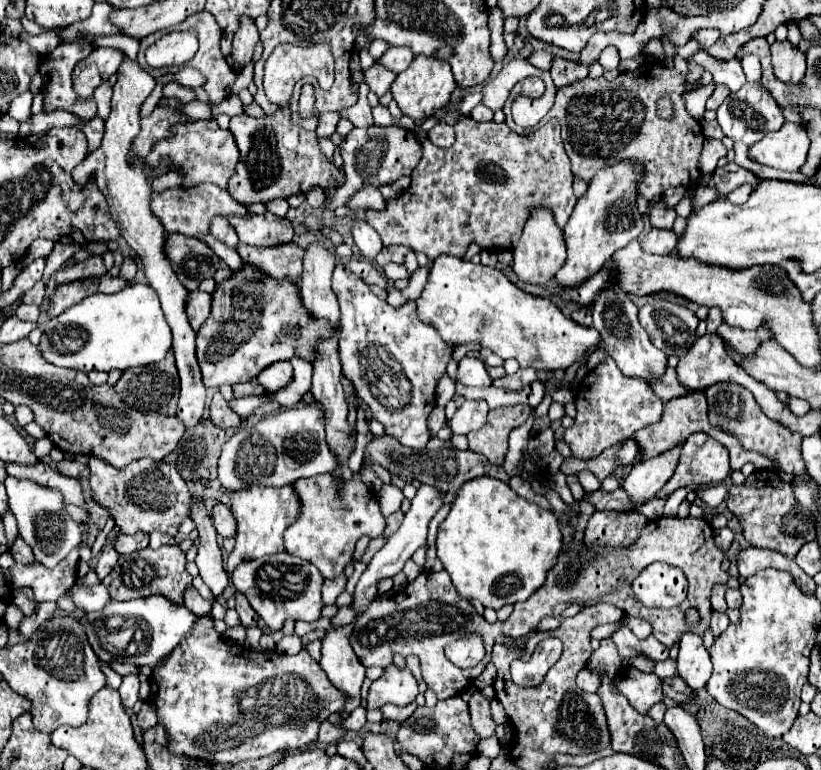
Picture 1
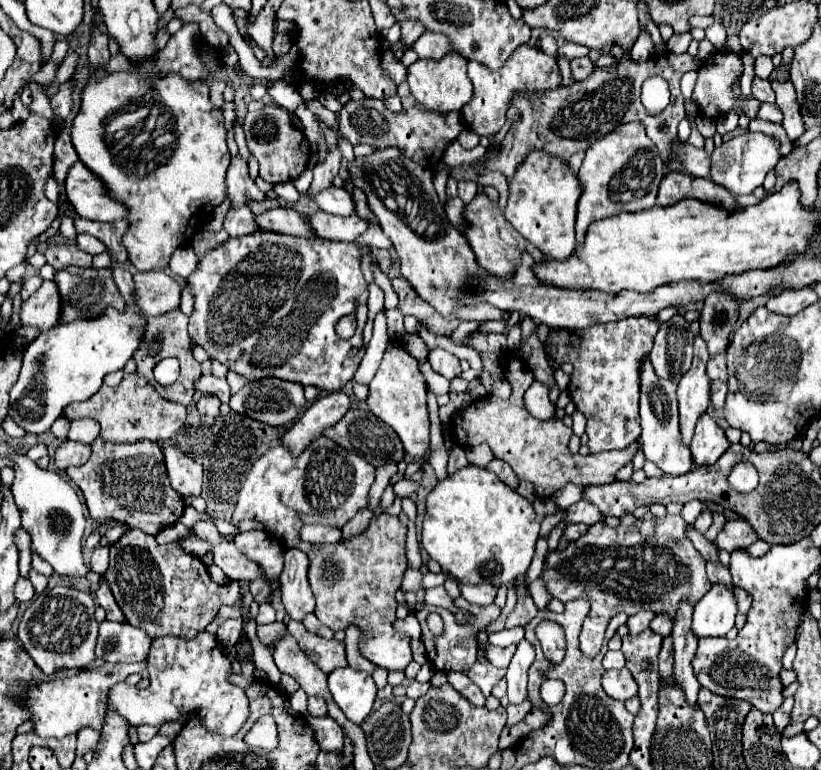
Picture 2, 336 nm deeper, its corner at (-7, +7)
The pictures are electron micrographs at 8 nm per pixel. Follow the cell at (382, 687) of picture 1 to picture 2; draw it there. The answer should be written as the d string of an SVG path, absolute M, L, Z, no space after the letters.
M381 513L371 519L365 533L339 543L317 545L307 551L309 557L309 585L317 599L317 619L333 631L345 631L347 625L357 625L361 631L359 651L371 663L387 671L403 671L411 661L411 637L393 627L395 623L395 593L401 585L407 559L405 559L407 527L399 517Z

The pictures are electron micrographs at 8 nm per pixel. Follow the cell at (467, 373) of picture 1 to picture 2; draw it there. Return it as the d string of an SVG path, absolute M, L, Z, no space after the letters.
M431 349L427 359L429 359L433 371L439 373L439 375L443 373L443 377L447 377L447 379L455 379L461 373L459 359L445 349Z

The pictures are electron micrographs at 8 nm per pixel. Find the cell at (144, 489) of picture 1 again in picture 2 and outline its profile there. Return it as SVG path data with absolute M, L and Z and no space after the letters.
M97 437L91 445L93 453L89 461L79 467L67 467L65 475L83 491L89 515L93 519L125 523L149 535L157 535L161 529L179 521L185 503L171 483L167 483L163 453L157 443L111 443Z

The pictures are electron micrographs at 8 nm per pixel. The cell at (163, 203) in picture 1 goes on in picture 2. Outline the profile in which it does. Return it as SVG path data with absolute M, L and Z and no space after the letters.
M83 163L71 165L67 179L65 179L65 191L67 191L67 199L75 215L81 219L115 221L127 215L123 207L119 207L117 203L111 203L111 199L103 195L103 187L99 179L87 173L87 167L83 167Z

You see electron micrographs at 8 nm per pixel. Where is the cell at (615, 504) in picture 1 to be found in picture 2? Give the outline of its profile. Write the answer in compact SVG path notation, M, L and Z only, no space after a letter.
M707 413L701 415L689 445L695 465L713 465L729 449L729 445L731 443L727 441L723 429L715 423L715 419Z

